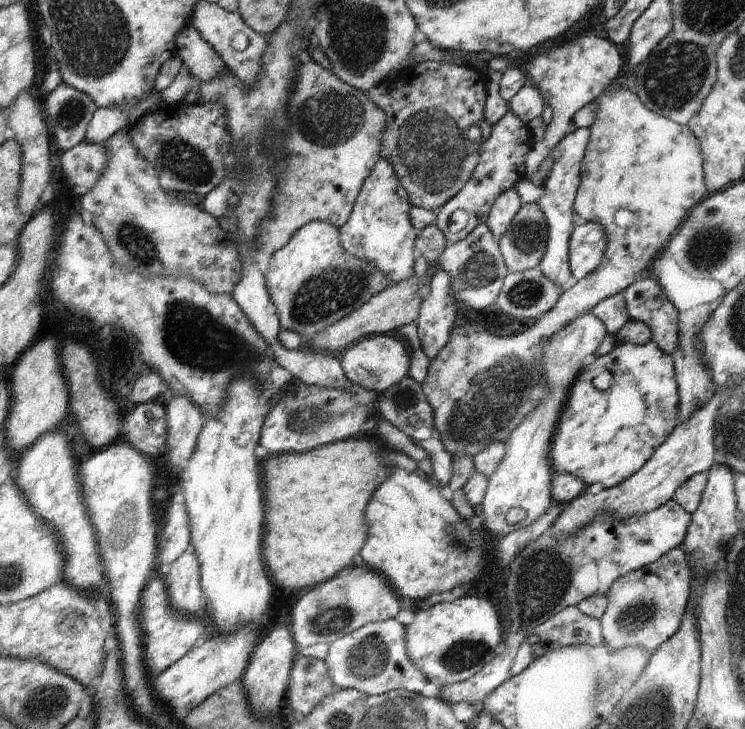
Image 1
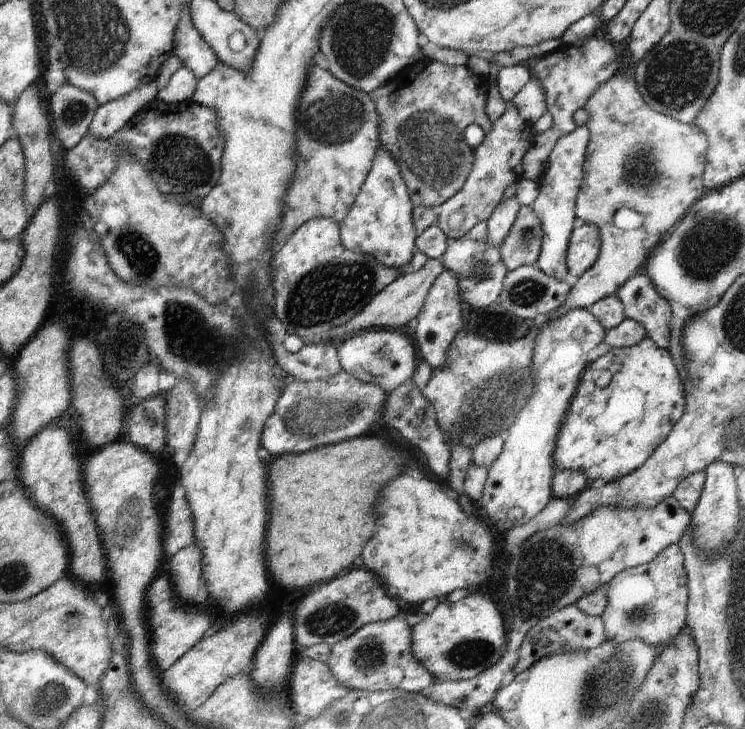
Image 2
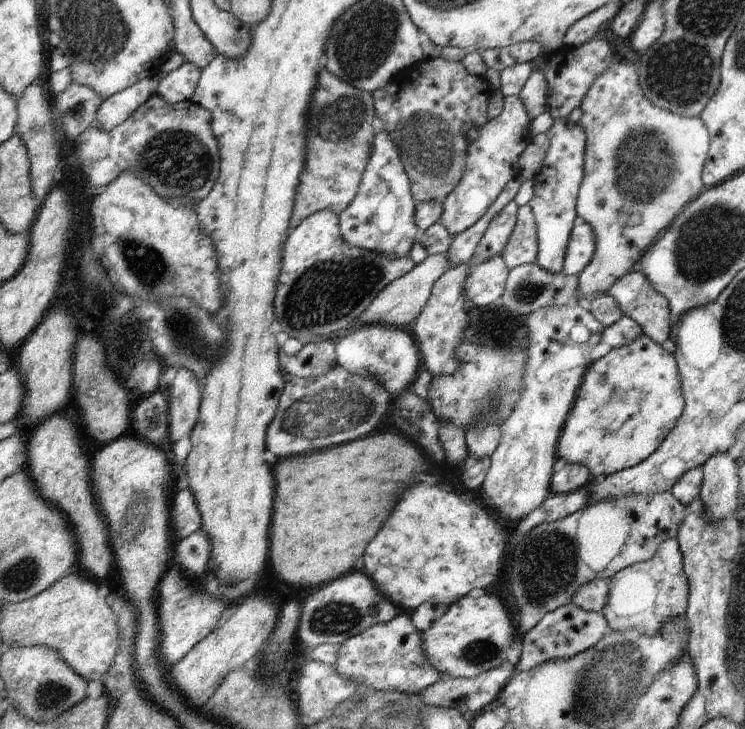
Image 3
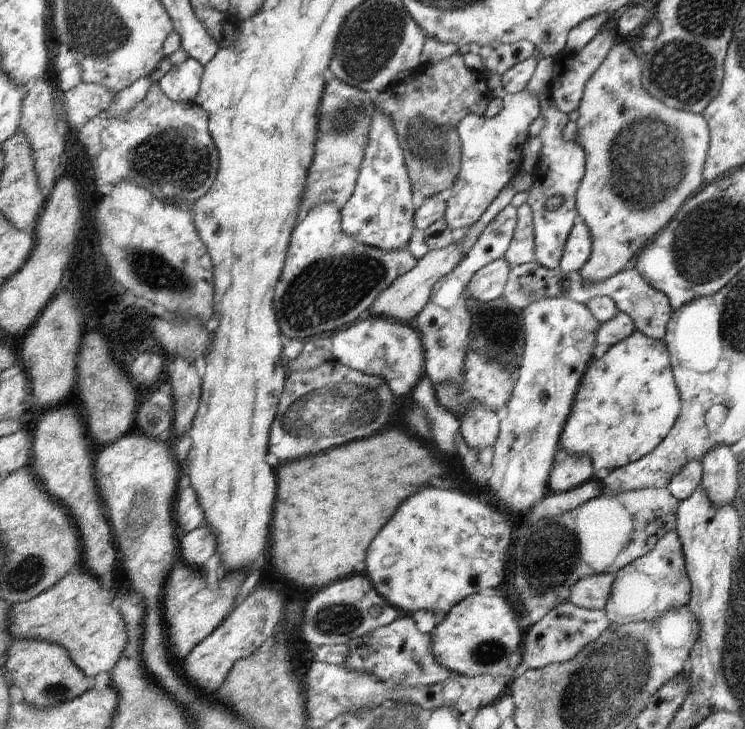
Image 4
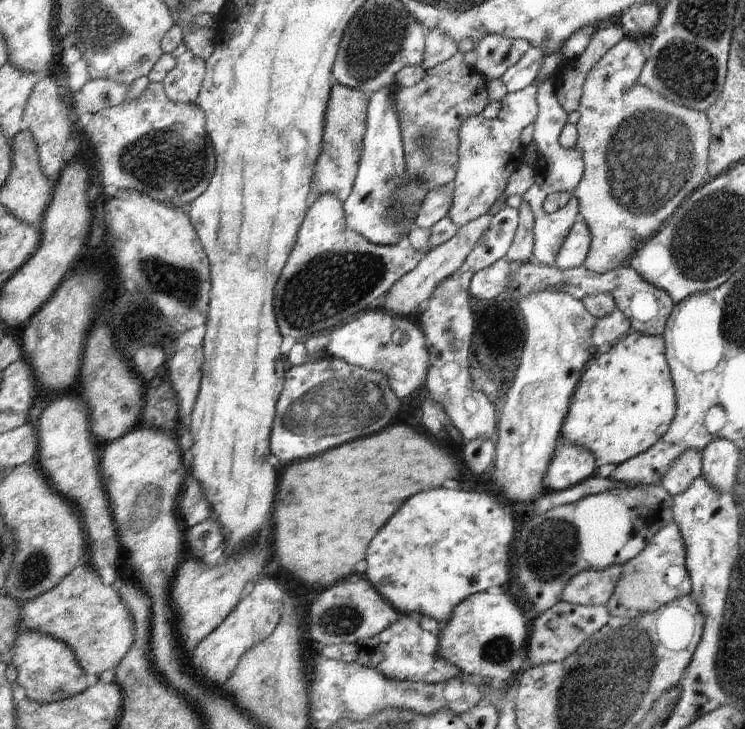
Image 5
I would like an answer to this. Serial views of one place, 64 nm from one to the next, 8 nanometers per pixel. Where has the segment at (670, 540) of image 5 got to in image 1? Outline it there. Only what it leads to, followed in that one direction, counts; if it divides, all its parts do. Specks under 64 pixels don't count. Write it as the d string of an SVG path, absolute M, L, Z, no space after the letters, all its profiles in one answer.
M680 548L669 550L656 562L620 576L608 590L608 606L599 618L604 646L620 650L629 646L642 646L653 653L661 644L672 638L690 602L691 574L687 555Z

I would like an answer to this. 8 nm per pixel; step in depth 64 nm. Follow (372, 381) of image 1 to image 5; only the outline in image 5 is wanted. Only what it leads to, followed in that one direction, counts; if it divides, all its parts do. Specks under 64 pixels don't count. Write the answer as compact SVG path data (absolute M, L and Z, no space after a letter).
M376 307L334 327L327 335L330 342L326 354L340 358L352 366L389 376L390 388L399 399L406 398L425 386L428 347L424 332L412 320L400 318L388 310Z

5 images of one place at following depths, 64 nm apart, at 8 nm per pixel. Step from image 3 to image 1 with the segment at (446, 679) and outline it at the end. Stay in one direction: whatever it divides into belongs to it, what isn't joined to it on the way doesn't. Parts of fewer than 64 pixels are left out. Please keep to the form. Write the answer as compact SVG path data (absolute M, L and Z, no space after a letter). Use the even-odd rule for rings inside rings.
M714 464L707 472L689 478L676 490L670 502L666 502L664 506L648 514L633 519L624 518L624 520L616 520L601 514L566 540L554 540L546 532L538 540L528 544L512 560L510 574L508 574L510 578L506 580L510 628L503 638L506 645L505 655L494 657L490 664L474 674L472 678L439 688L438 698L450 705L456 702L473 705L482 702L490 692L513 676L510 672L513 658L530 630L534 630L536 626L546 622L564 608L577 607L585 598L606 596L610 586L620 576L640 570L643 566L656 562L669 550L682 545L691 523L691 514L696 512L702 493L708 484L708 472L716 467L717 465ZM590 568L596 568L596 580L592 578Z

